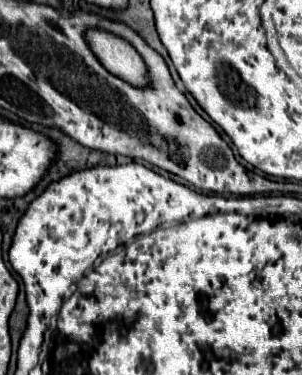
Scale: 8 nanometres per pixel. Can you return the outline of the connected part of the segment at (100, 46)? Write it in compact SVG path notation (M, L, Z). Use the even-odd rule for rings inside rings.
M88 31L86 37L92 51L110 73L118 75L134 87L142 87L148 83L146 65L130 43L104 31Z

